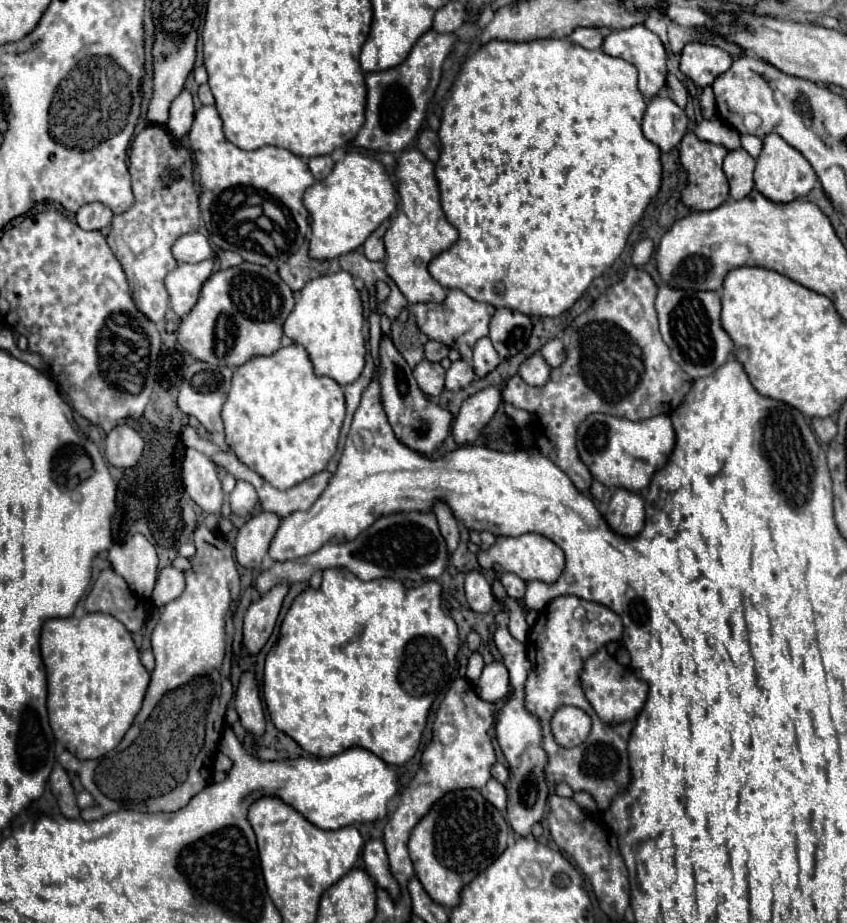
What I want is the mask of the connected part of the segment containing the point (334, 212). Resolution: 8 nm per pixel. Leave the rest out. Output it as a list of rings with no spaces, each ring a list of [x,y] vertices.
[[[348,152],[344,160],[336,162],[332,174],[314,182],[304,192],[304,206],[310,212],[310,250],[316,260],[332,260],[348,254],[364,244],[364,240],[396,210],[396,188],[390,182],[384,166],[360,152]]]

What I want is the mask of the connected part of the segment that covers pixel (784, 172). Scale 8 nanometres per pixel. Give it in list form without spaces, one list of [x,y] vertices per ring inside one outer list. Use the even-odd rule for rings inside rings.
[[[768,134],[764,138],[764,148],[756,160],[756,172],[754,172],[754,184],[762,196],[778,204],[788,204],[792,200],[804,198],[814,188],[816,180],[818,178],[810,162],[796,148],[786,144],[778,134]]]

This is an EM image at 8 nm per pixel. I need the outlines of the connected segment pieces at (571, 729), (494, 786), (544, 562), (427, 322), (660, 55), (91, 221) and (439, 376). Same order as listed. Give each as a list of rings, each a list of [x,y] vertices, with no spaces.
[[[574,706],[558,708],[552,716],[550,725],[552,734],[556,736],[556,742],[564,748],[580,746],[588,738],[588,732],[592,730],[590,716]]]
[[[490,778],[488,784],[486,784],[480,792],[482,792],[482,796],[484,796],[488,802],[492,802],[498,810],[504,810],[504,808],[506,808],[506,790],[504,790],[504,786],[502,786],[496,778]]]
[[[522,534],[518,538],[500,536],[494,546],[490,546],[486,552],[478,554],[478,562],[480,562],[480,568],[494,570],[496,574],[512,572],[526,582],[540,580],[544,584],[554,584],[564,570],[564,552],[550,538],[546,538],[542,534]]]
[[[448,290],[448,296],[444,302],[440,304],[408,304],[408,314],[416,320],[418,328],[430,338],[430,340],[436,340],[436,342],[442,342],[446,344],[448,348],[454,348],[460,352],[460,356],[470,362],[472,360],[472,348],[474,344],[488,336],[488,320],[492,318],[492,312],[494,308],[490,304],[484,304],[484,302],[476,302],[472,300],[470,296],[466,296],[464,292],[460,290]]]
[[[636,24],[632,28],[626,30],[614,30],[606,40],[604,40],[604,52],[616,58],[622,58],[626,62],[630,62],[632,66],[636,66],[638,70],[638,90],[642,92],[642,96],[646,100],[650,100],[652,96],[656,96],[664,86],[666,86],[666,50],[660,42],[660,38],[650,32],[644,24]]]
[[[100,202],[94,204],[84,204],[78,212],[76,212],[76,222],[80,228],[84,230],[104,230],[110,220],[112,220],[112,210]]]
[[[422,360],[416,368],[414,368],[414,378],[420,386],[420,390],[426,396],[440,396],[440,392],[444,390],[444,374],[446,370],[440,364]]]

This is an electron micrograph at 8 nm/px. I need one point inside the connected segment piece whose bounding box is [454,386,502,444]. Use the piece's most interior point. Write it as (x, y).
(477, 410)

